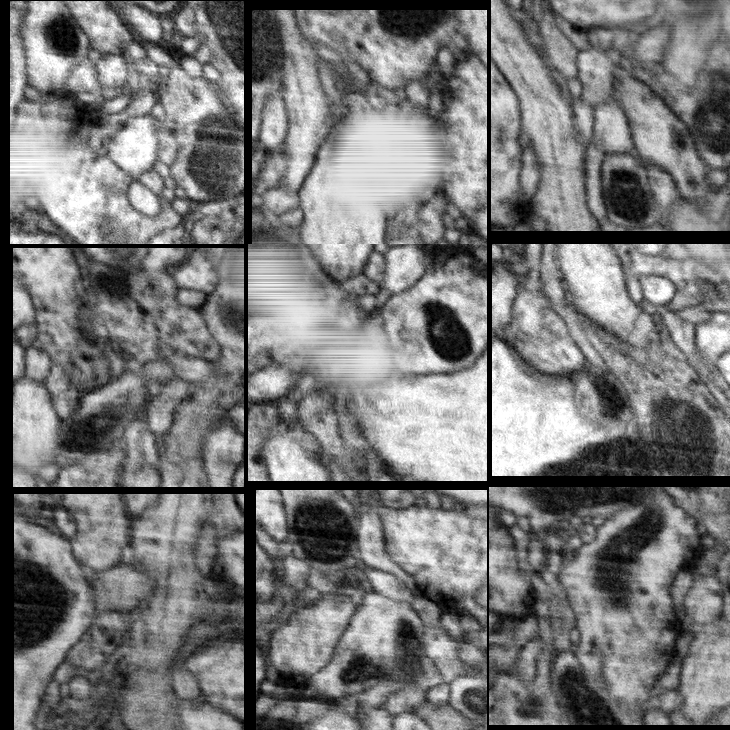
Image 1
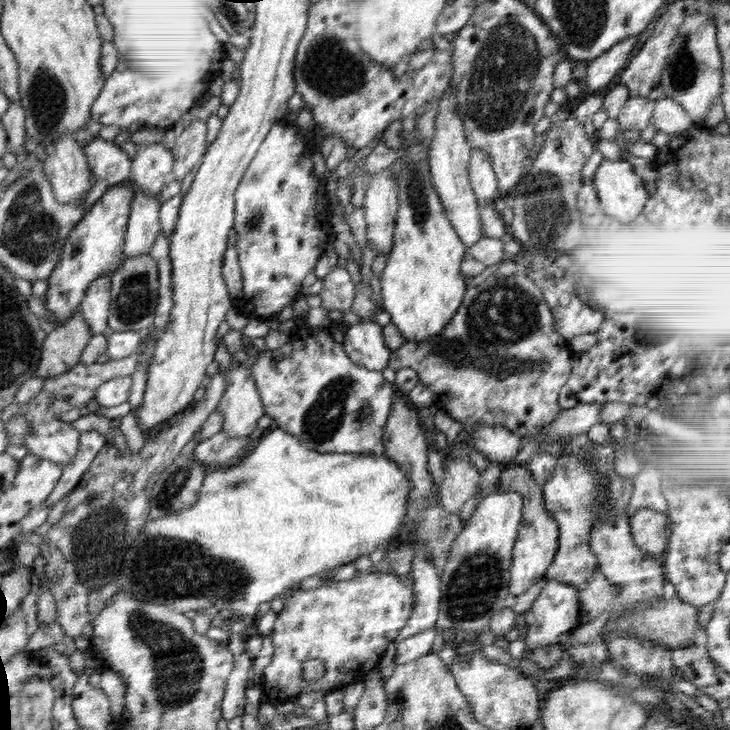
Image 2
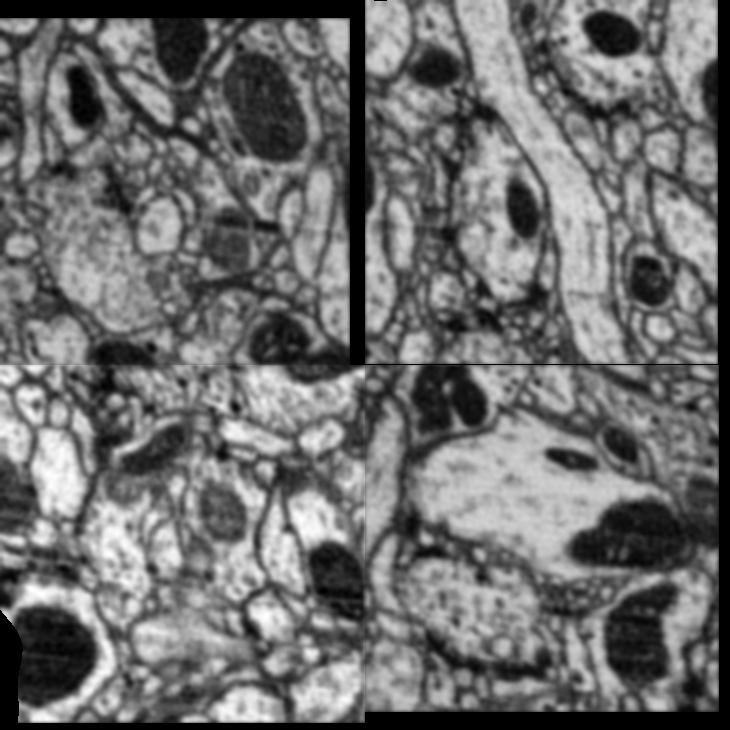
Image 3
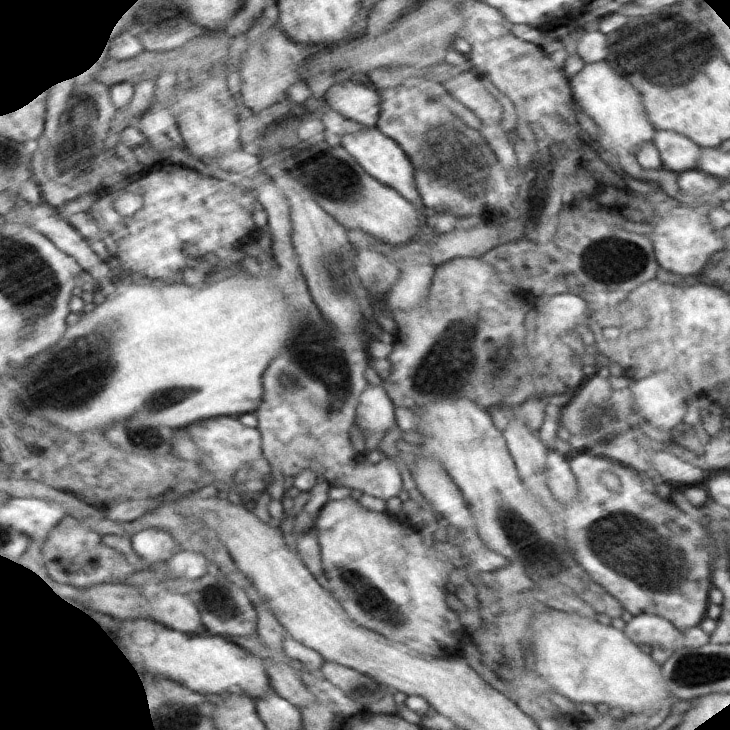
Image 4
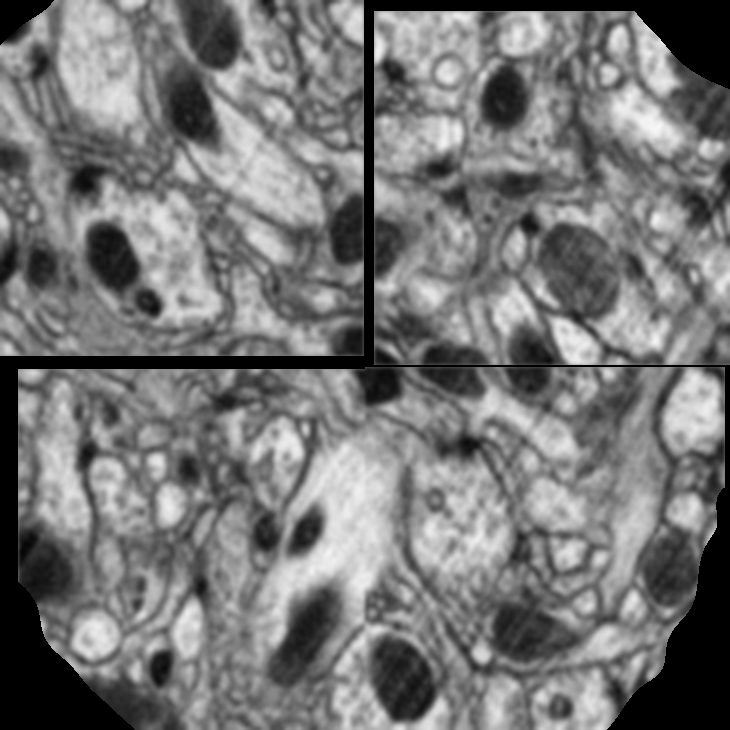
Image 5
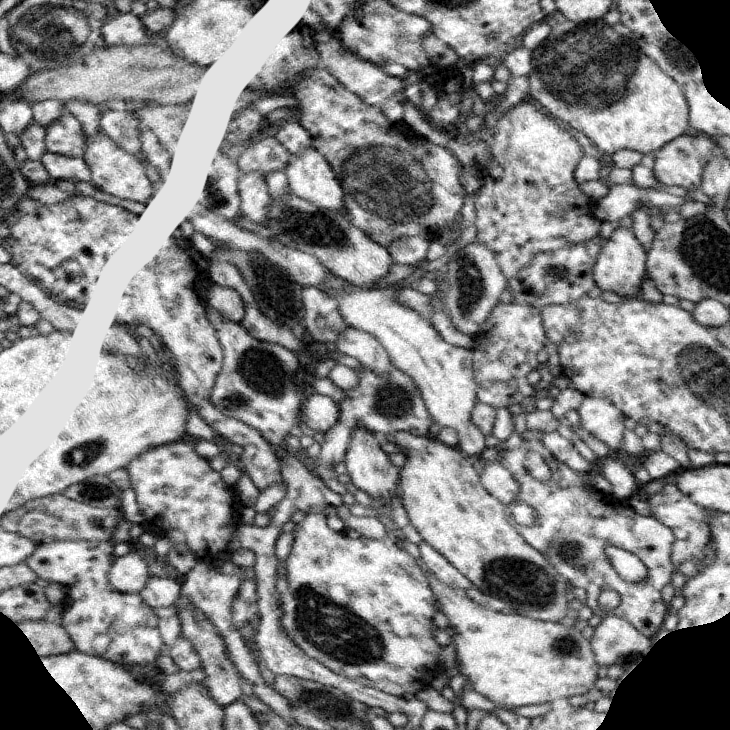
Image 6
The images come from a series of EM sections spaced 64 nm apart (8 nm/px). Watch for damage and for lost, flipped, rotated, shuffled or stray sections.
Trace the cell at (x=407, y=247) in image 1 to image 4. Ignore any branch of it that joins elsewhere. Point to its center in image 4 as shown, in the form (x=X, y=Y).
(x=375, y=411)

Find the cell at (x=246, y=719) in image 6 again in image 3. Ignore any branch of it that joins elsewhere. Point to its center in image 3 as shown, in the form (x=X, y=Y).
(x=662, y=148)

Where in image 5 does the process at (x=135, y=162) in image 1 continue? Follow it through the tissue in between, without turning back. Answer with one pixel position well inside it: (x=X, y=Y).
(x=350, y=18)

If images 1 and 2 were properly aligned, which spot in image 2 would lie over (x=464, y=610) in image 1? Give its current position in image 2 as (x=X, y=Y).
(x=340, y=681)

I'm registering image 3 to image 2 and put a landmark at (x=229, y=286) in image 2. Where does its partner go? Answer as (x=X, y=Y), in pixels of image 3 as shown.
(x=553, y=276)

